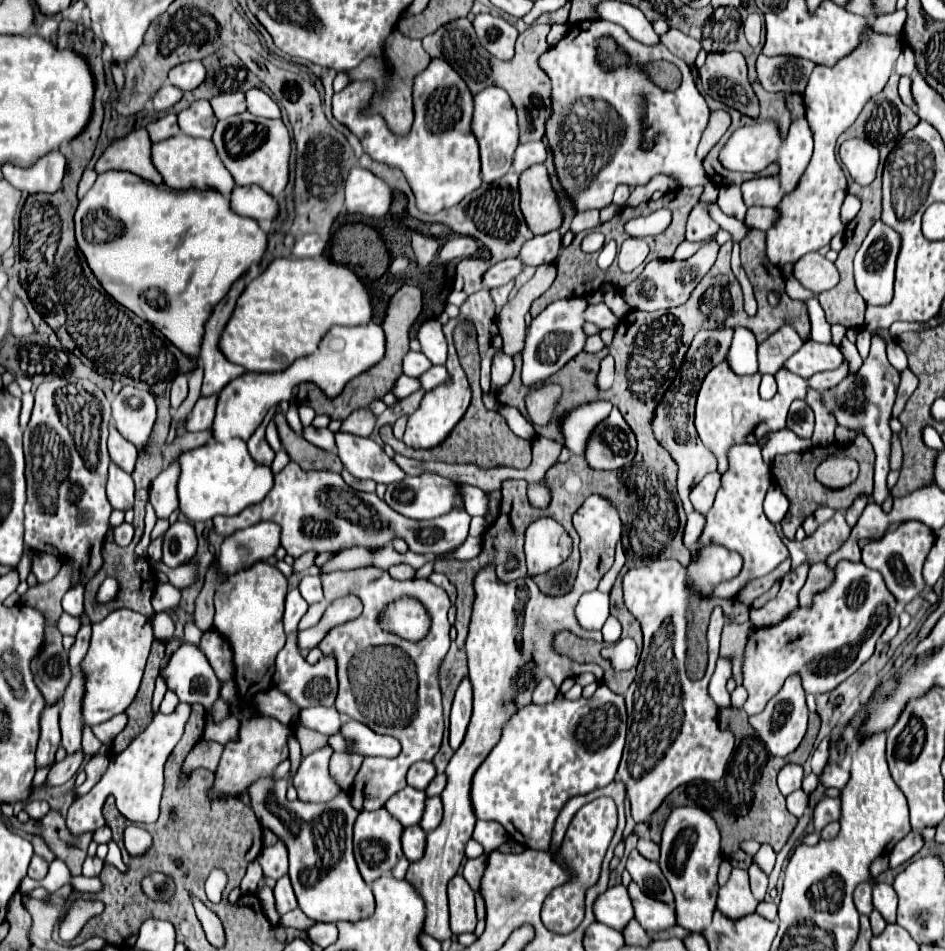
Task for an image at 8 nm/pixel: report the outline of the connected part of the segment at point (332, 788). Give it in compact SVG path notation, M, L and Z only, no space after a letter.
M323 746L313 754L305 756L293 776L293 786L297 788L299 800L303 802L329 802L341 788L331 780L329 758L333 756L331 746Z

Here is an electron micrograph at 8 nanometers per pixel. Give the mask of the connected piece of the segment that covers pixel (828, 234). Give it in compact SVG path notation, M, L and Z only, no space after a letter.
M871 32L869 44L857 48L847 58L839 60L833 68L815 66L815 72L809 78L805 98L805 116L815 140L815 152L807 172L803 174L799 186L787 194L779 206L781 218L775 222L771 230L767 230L767 256L773 264L783 266L787 262L797 262L801 256L809 252L819 252L829 246L831 238L845 230L841 222L841 202L847 194L847 180L837 162L835 146L837 138L853 126L863 106L871 96L879 94L889 76L893 74L895 60L901 54L901 38L899 36L881 36Z

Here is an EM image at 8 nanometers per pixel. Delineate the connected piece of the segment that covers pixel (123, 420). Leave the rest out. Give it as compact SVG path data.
M123 388L113 400L113 420L117 430L141 450L155 422L155 398L143 390Z

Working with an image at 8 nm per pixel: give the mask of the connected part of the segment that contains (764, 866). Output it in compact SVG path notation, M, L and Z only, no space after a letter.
M763 844L759 848L759 852L753 856L753 862L761 866L761 870L769 876L773 872L773 866L775 866L776 853L773 852L773 848L769 844Z

